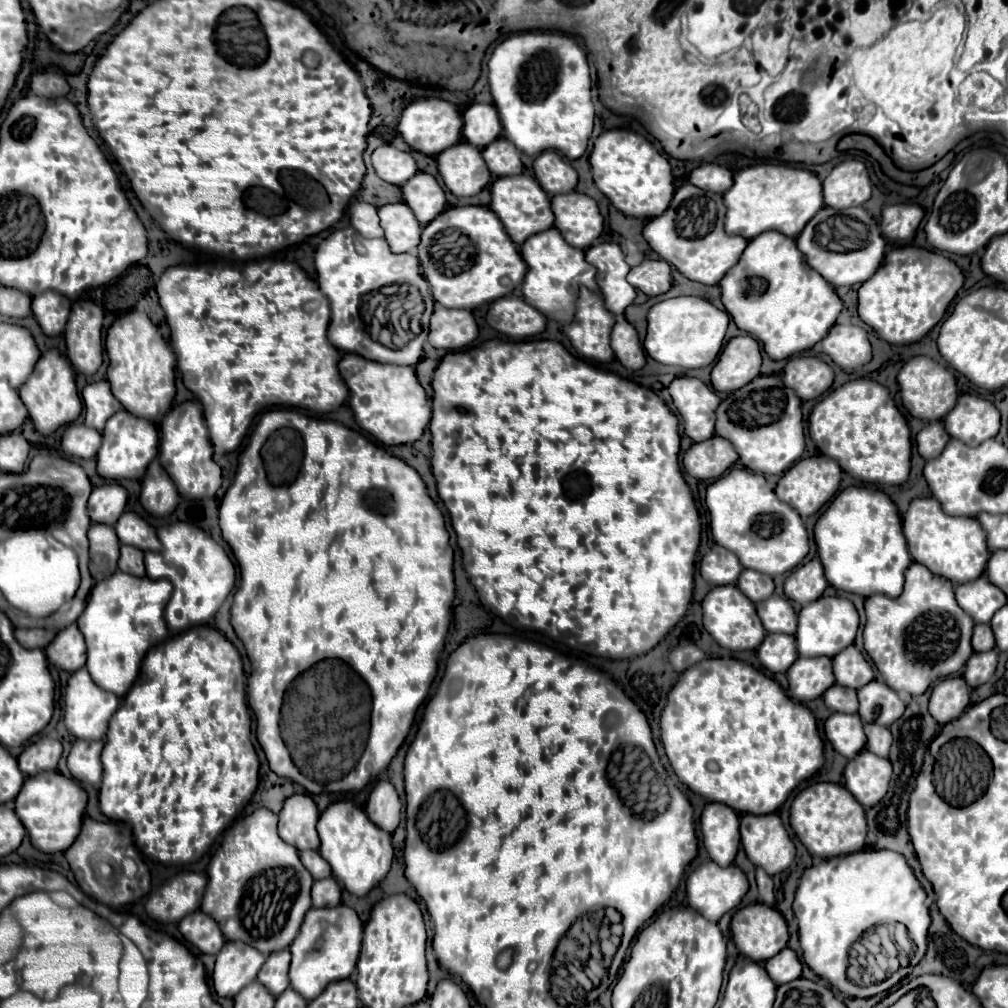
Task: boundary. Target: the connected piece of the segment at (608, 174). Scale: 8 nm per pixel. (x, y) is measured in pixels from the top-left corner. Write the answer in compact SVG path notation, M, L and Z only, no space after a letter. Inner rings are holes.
M625 128L603 130L595 138L589 164L597 188L615 204L617 210L633 218L659 216L661 212L665 212L675 192L671 166L667 158L661 156L647 138L635 134L633 130Z

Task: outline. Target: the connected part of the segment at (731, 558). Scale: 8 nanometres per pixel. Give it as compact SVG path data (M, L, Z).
M713 544L713 548L701 558L701 564L699 564L701 576L713 586L735 584L741 570L743 568L741 568L737 556L733 552L729 552L727 548L721 548L719 544Z

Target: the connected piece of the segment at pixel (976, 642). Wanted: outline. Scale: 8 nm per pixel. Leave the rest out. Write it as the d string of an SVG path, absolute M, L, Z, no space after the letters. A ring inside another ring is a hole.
M975 624L971 644L973 644L975 652L985 652L985 650L995 648L995 638L993 638L991 626L989 624Z

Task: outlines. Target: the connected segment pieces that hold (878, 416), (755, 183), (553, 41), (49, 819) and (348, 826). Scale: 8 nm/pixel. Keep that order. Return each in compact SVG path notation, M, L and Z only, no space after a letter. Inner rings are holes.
M869 378L849 380L843 386L829 390L821 400L813 406L809 414L809 434L815 446L829 458L837 460L839 466L849 472L855 480L875 482L875 484L903 484L909 476L911 468L911 430L905 416L897 410L891 394L885 386Z
M753 164L733 174L733 186L723 194L727 206L725 232L739 234L747 240L765 230L779 230L785 236L797 238L801 228L823 206L821 180L793 164Z
M559 30L511 34L495 46L487 68L503 134L521 152L537 156L543 150L557 150L575 160L587 150L595 118L591 78L587 54L571 36Z
M51 770L51 772L39 772L37 776L25 778L21 792L13 800L13 810L17 812L21 824L25 826L31 844L41 852L53 854L53 852L67 850L75 842L81 830L85 804L87 804L85 790L77 782Z
M339 800L333 802L325 808L325 812L319 816L317 822L317 832L321 838L319 852L325 856L333 870L333 878L347 888L355 896L365 896L375 884L379 884L393 862L393 844L391 844L391 834L381 832L361 808L357 808L349 800Z

